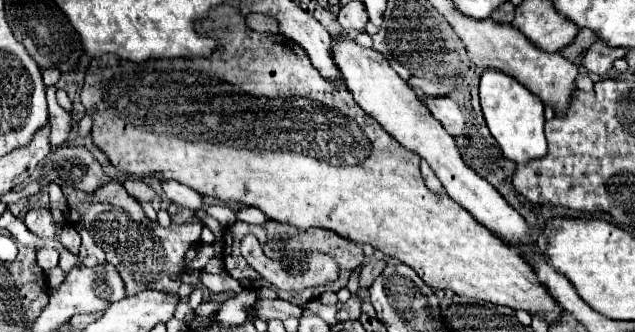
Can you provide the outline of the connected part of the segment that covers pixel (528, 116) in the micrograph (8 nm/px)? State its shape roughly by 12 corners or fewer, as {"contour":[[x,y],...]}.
{"contour":[[486,69],[480,103],[508,161],[546,157],[544,105]]}

